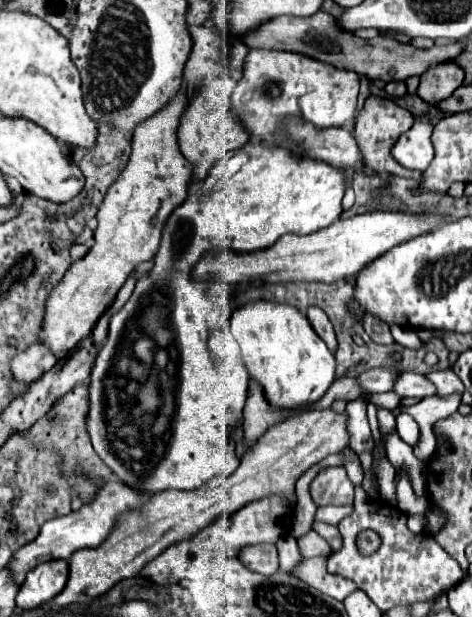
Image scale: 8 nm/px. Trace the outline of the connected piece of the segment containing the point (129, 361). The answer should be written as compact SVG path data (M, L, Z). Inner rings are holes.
M251 139L245 147L243 147L243 151L249 155L249 161L227 181L227 183L223 183L223 185L219 185L217 183L217 179L207 179L207 181L203 181L201 185L199 185L199 189L195 191L195 193L191 193L189 197L187 197L187 201L183 203L183 205L179 205L171 215L169 215L169 219L165 221L165 227L163 227L163 235L161 235L161 245L159 245L159 251L155 253L155 257L153 257L153 269L141 279L141 281L137 281L137 285L135 285L135 291L133 291L133 295L129 297L129 301L111 317L111 321L109 321L109 335L107 335L107 339L105 339L105 343L103 343L103 347L101 347L101 351L99 351L99 355L97 355L97 359L95 359L95 365L93 365L93 371L91 371L91 377L89 377L89 413L87 413L87 431L89 431L89 435L91 435L91 443L93 443L93 449L97 451L97 455L101 457L101 461L113 471L113 475L115 477L119 477L119 481L121 483L125 483L127 487L133 487L133 489L137 489L137 491L141 491L141 493L147 493L147 495L153 495L153 493L157 493L157 491L165 491L165 489L197 489L197 487L201 487L201 485L205 485L207 481L211 481L211 479L215 479L215 477L227 477L227 475L231 475L237 467L239 467L239 457L235 455L235 441L229 437L229 431L233 429L233 427L239 427L239 425L243 425L243 407L245 407L245 399L247 399L247 392L249 389L249 380L250 377L248 372L245 371L245 366L240 357L240 349L237 341L233 339L233 334L231 333L231 315L232 313L228 313L228 303L231 301L231 297L235 297L237 293L241 293L241 291L245 291L247 287L261 287L263 283L241 283L241 285L231 285L231 283L225 283L225 281L193 281L191 279L191 271L193 271L193 267L201 261L201 257L203 255L207 255L207 253L211 253L211 251L217 251L217 249L231 249L231 251L237 251L237 253L253 253L253 251L259 251L259 249L267 249L267 247L271 247L281 235L285 235L285 233L295 233L295 235L309 235L309 233L315 233L315 231L319 231L319 229L323 229L323 227L329 227L333 221L337 221L339 219L339 215L343 213L343 209L341 209L341 199L343 199L343 193L345 193L345 177L343 177L343 171L341 169L335 169L335 167L329 167L329 163L321 163L321 161L315 161L315 159L295 159L287 149L283 149L283 147L267 147L267 145L261 145L257 139ZM249 205L255 205L255 211L249 211Z

